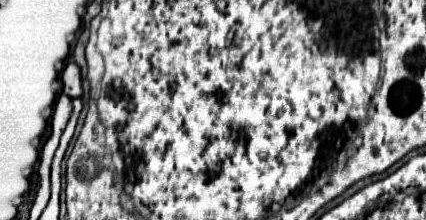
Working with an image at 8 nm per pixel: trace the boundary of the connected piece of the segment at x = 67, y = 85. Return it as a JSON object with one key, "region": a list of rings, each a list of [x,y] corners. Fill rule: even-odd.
{"region":[[[68,62],[64,72],[62,72],[62,92],[70,98],[80,98],[82,96],[82,82],[80,82],[80,68],[74,62]]]}

